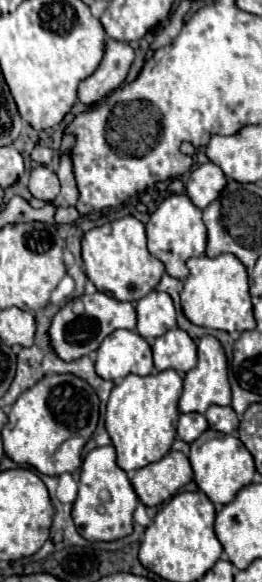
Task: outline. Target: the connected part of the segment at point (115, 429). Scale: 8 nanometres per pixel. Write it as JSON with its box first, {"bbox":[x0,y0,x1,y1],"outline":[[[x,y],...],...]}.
{"bbox":[105,370,183,472],"outline":[[[165,370],[149,376],[129,374],[113,386],[113,392],[106,406],[105,428],[113,440],[117,452],[117,466],[121,470],[125,472],[139,470],[151,462],[161,460],[171,450],[171,444],[175,440],[175,430],[177,430],[177,418],[179,418],[177,402],[181,398],[181,388],[183,388],[183,380],[175,370]]]}

